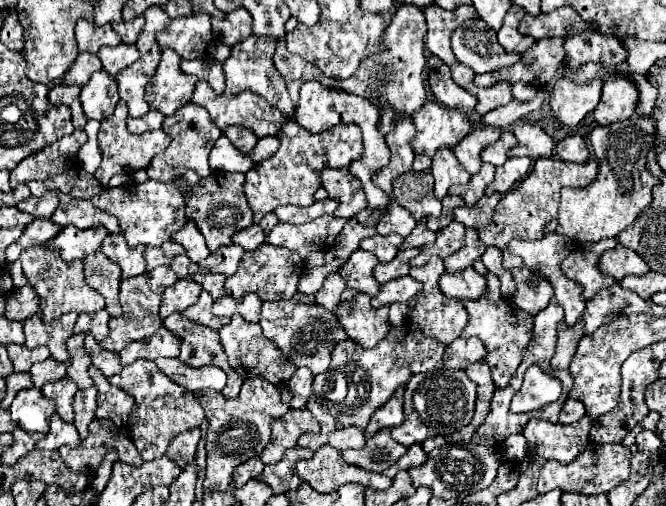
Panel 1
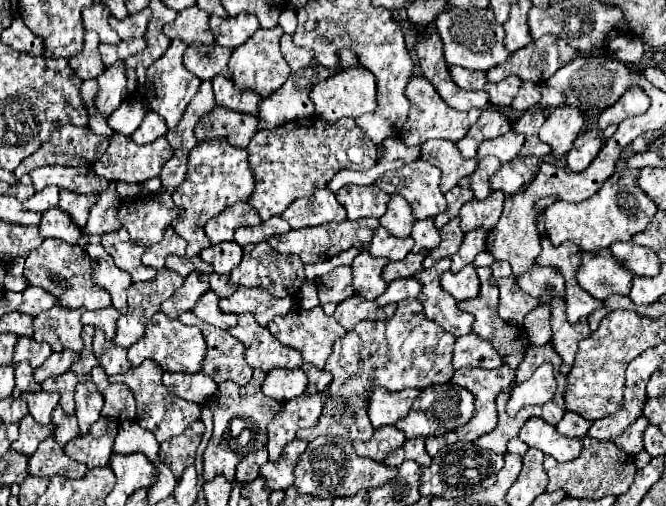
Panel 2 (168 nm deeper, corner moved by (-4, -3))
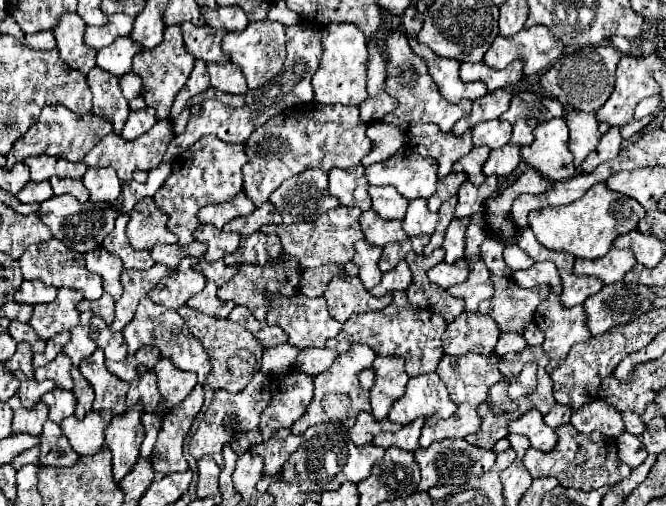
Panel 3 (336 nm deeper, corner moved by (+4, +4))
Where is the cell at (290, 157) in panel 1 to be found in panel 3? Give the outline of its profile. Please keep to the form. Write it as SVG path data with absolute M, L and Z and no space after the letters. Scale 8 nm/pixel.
M308 103L300 109L290 109L266 121L246 141L248 165L244 165L244 193L260 207L280 187L280 183L306 169L322 169L328 173L332 167L348 169L368 155L372 143L366 137L366 125L358 117L358 107L320 105Z

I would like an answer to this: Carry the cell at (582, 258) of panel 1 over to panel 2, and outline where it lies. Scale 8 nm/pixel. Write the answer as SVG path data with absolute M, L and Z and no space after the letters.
M608 248L600 252L584 252L582 254L582 266L576 274L578 284L596 296L598 300L604 300L610 294L630 294L632 278L634 274L620 264L612 256Z

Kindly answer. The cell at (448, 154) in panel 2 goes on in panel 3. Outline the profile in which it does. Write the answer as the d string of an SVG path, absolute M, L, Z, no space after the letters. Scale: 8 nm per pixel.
M416 125L408 131L408 145L414 147L422 157L432 157L438 161L438 179L444 179L452 165L472 151L470 131L464 137L454 137L452 133L440 131L436 125Z

